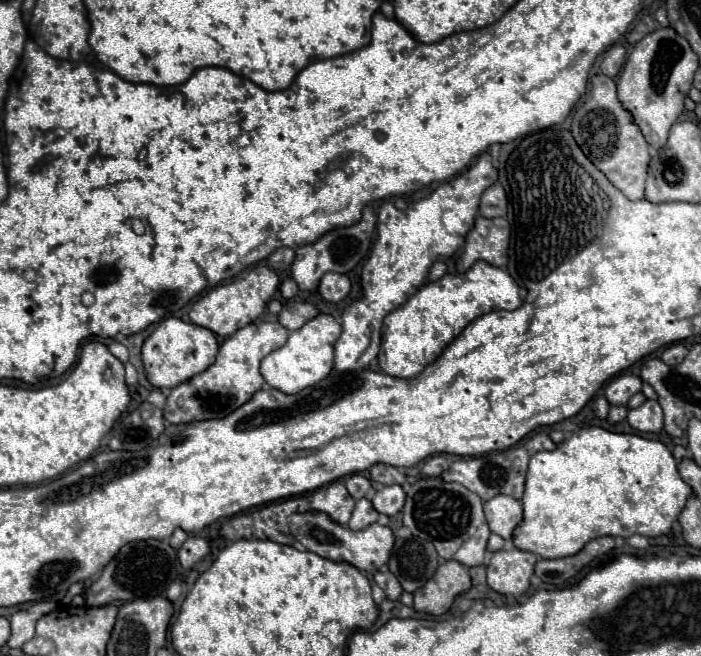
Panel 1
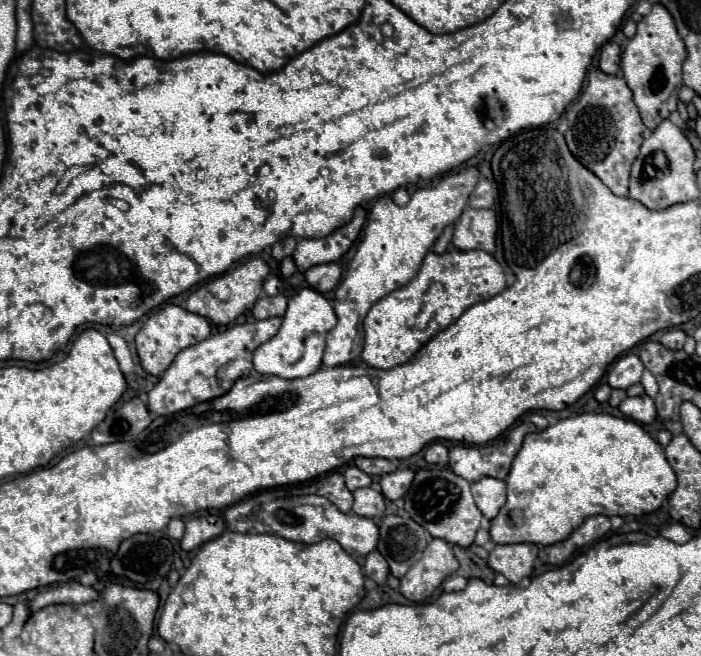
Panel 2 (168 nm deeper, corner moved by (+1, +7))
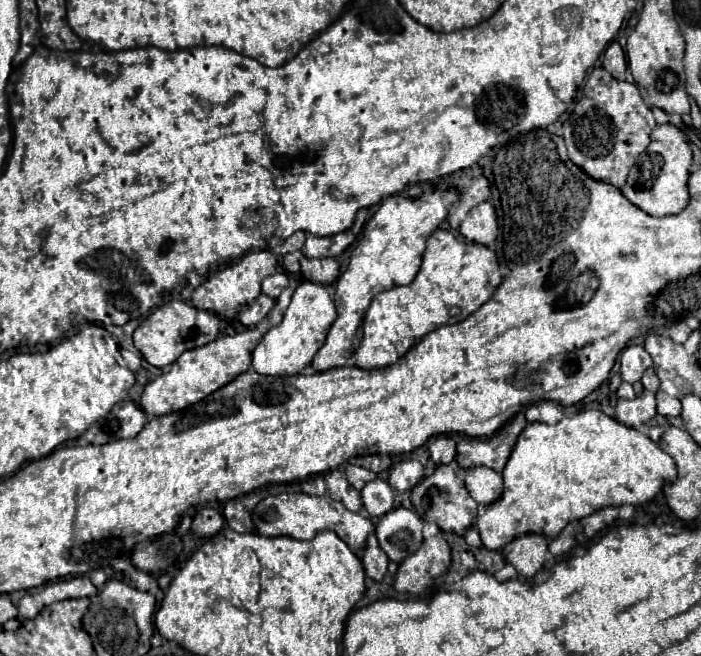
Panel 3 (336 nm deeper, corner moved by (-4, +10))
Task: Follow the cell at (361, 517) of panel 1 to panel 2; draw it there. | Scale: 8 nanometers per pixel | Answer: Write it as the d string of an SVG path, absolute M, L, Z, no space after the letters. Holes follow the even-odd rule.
M370 487L354 491L354 507L352 513L362 517L382 517L386 509L384 495L380 491L374 491Z

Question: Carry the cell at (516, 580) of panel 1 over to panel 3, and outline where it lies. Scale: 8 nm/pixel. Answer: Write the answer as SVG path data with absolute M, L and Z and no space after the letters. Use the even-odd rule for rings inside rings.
M523 534L505 546L503 556L507 562L513 564L517 574L533 576L545 558L545 552L547 552L547 544L543 536Z

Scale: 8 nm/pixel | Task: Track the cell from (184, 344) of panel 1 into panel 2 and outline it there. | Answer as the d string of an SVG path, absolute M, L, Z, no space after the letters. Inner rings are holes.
M164 305L160 311L150 315L150 319L138 331L136 351L138 351L144 371L158 377L158 375L162 375L162 371L166 371L166 367L170 367L170 363L174 361L174 355L178 355L178 351L182 351L182 347L200 343L208 335L210 335L210 323L202 315L190 313L178 305Z

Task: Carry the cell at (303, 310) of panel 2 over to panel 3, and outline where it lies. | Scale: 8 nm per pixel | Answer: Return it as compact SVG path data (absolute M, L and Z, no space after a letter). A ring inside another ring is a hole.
M303 282L295 288L291 304L285 308L279 324L269 328L251 352L251 368L265 376L295 376L299 374L321 348L329 324L335 318L331 298L321 284Z

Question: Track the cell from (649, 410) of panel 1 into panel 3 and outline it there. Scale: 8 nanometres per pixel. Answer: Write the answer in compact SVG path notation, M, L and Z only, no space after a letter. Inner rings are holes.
M643 390L631 400L619 400L617 402L617 420L627 427L638 428L649 422L657 414L656 397L653 392Z

